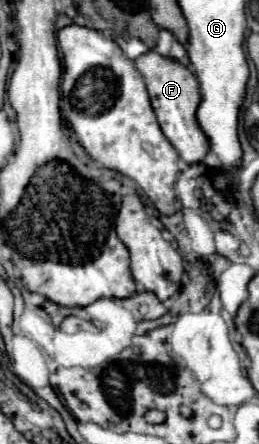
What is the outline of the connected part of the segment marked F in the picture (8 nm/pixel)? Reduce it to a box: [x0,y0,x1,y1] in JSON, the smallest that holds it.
[136,51,210,165]

